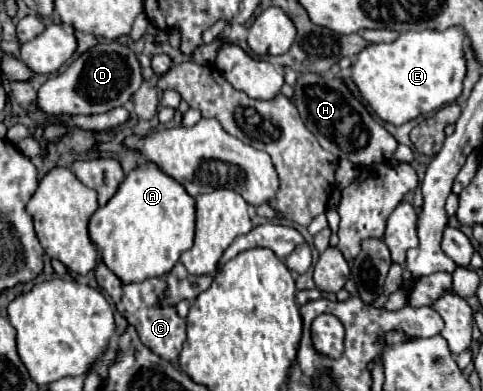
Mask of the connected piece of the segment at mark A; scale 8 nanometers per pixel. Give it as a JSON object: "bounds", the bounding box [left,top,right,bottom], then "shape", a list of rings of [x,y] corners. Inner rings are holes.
{"bounds":[89,163,195,285],"shape":[[[147,163],[133,169],[119,185],[117,193],[109,199],[109,203],[105,207],[99,207],[89,221],[89,237],[91,243],[97,247],[101,261],[125,285],[167,275],[179,261],[181,253],[193,247],[193,233],[195,233],[195,199],[187,195],[187,191],[175,179],[161,173],[157,165]]]}

